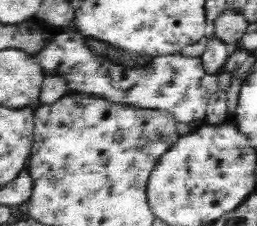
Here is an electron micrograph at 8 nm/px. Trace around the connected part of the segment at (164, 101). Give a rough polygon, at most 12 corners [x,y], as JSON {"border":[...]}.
{"border":[[75,29],[36,55],[76,91],[204,121],[220,72],[181,53],[126,67]]}

